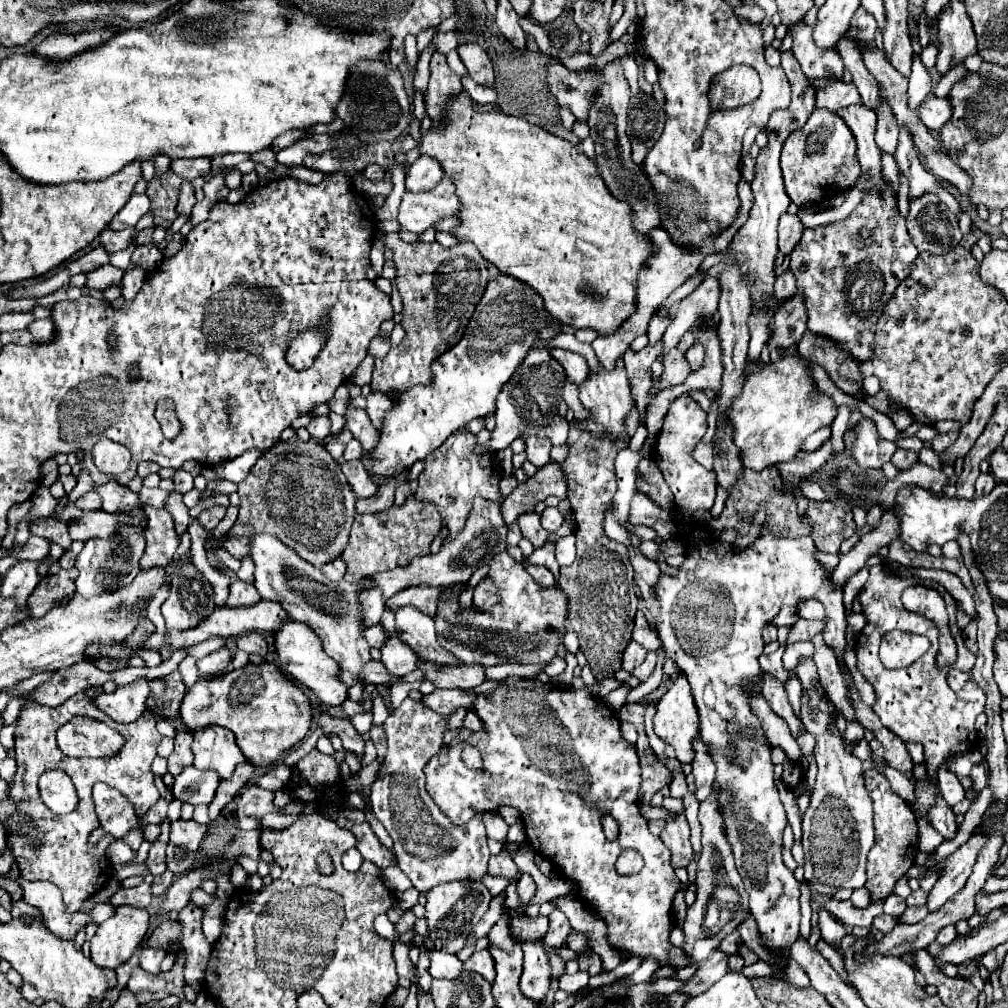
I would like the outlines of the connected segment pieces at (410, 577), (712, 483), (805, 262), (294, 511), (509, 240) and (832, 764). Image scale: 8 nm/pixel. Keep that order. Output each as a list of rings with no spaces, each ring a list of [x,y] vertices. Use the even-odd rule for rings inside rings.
[[[476,497],[472,511],[470,511],[470,517],[464,523],[464,529],[452,541],[446,541],[436,555],[416,557],[406,567],[396,567],[396,569],[386,571],[386,573],[372,575],[370,579],[374,581],[374,585],[370,585],[370,587],[366,587],[364,581],[358,581],[358,591],[362,593],[368,589],[380,589],[384,603],[386,603],[394,593],[406,589],[408,585],[450,587],[456,583],[466,583],[482,563],[488,563],[488,561],[492,561],[494,555],[506,551],[506,535],[508,535],[508,529],[504,525],[502,515],[500,515],[500,505],[486,501],[484,497]]]
[[[680,395],[678,399],[672,401],[668,407],[668,413],[664,417],[662,431],[658,433],[654,441],[654,461],[658,469],[662,471],[668,487],[674,493],[674,503],[680,519],[690,519],[690,513],[698,509],[712,509],[716,497],[716,475],[714,471],[702,467],[699,463],[694,463],[692,449],[700,441],[700,437],[706,433],[708,423],[706,423],[706,413],[690,395]]]
[[[888,189],[868,193],[846,219],[806,229],[790,253],[790,271],[796,277],[798,293],[806,299],[806,327],[812,333],[834,339],[860,361],[874,355],[876,321],[918,257],[918,249],[906,231],[906,221],[894,207],[896,199]],[[862,227],[880,227],[882,245],[858,241],[856,235]]]
[[[292,437],[268,449],[238,485],[240,513],[222,545],[238,561],[250,555],[250,537],[258,533],[278,537],[284,545],[298,551],[304,561],[316,567],[334,561],[348,543],[356,497],[344,473],[330,455],[312,455],[322,457],[322,461],[304,461],[310,455],[300,455],[300,449],[296,453],[294,441],[300,439]]]
[[[466,91],[452,97],[442,117],[442,129],[428,129],[420,137],[420,153],[434,157],[446,177],[456,185],[456,195],[462,209],[454,215],[458,227],[450,233],[458,241],[474,243],[480,255],[496,265],[500,273],[510,275],[534,289],[546,305],[546,311],[564,325],[576,329],[594,329],[600,335],[612,333],[634,313],[636,279],[644,261],[652,253],[650,241],[632,227],[630,207],[618,201],[606,189],[592,159],[578,149],[540,129],[526,119],[504,113],[478,113]],[[582,287],[592,287],[598,297],[582,293]]]
[[[802,695],[800,719],[806,731],[816,737],[814,759],[818,765],[818,777],[810,797],[810,807],[802,819],[802,845],[806,855],[804,877],[810,883],[810,889],[822,895],[832,895],[840,888],[864,887],[867,881],[867,855],[874,843],[874,823],[872,801],[864,789],[862,779],[862,761],[852,753],[846,753],[842,735],[834,725],[836,709],[832,701],[822,699],[816,707],[810,707],[808,697]]]

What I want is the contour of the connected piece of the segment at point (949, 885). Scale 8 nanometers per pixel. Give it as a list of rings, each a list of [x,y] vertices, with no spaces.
[[[976,833],[968,839],[968,843],[964,843],[958,851],[954,851],[950,857],[946,857],[946,861],[942,865],[942,877],[938,879],[934,889],[928,893],[926,907],[930,913],[934,909],[940,909],[950,897],[954,897],[954,893],[958,893],[962,889],[968,875],[972,873],[972,865],[984,843],[986,843],[986,837],[982,833]]]

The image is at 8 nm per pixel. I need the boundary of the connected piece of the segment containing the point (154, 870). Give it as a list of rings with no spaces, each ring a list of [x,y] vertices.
[[[164,818],[164,821],[160,823],[162,833],[160,833],[160,837],[150,847],[146,865],[148,865],[152,875],[162,875],[166,871],[166,843],[168,843],[168,833],[171,831],[170,824],[171,822],[168,821],[168,818]]]

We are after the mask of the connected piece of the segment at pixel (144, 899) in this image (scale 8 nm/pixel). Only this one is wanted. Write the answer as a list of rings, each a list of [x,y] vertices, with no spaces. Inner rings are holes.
[[[140,883],[140,885],[136,885],[136,887],[132,887],[132,889],[124,889],[124,887],[122,887],[122,889],[110,899],[110,903],[114,903],[114,905],[130,905],[130,907],[140,907],[140,909],[144,909],[144,907],[150,905],[150,899],[152,899],[150,885]]]

